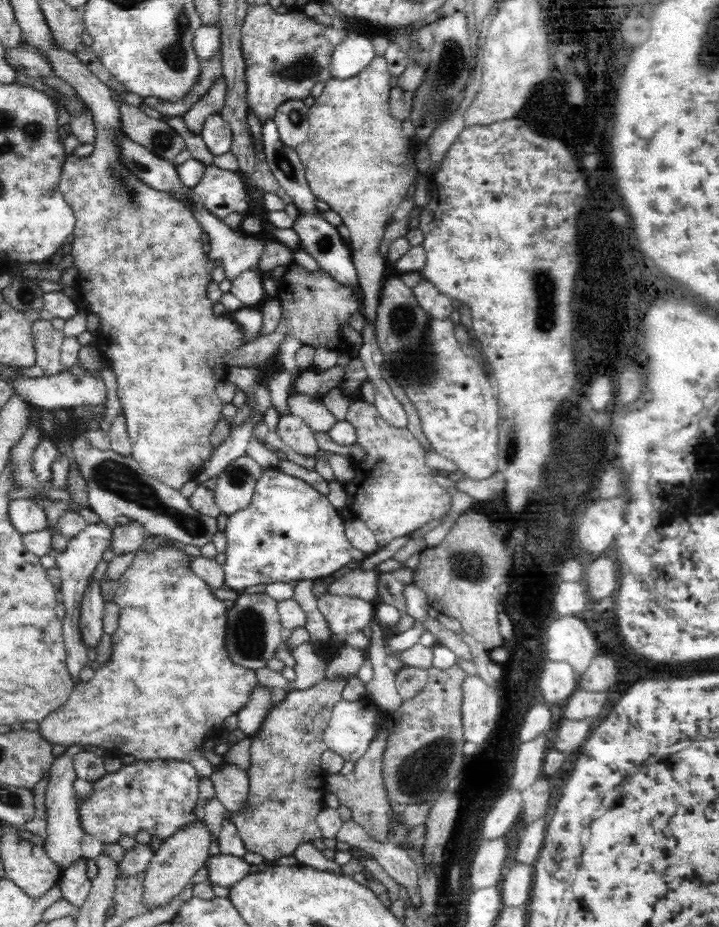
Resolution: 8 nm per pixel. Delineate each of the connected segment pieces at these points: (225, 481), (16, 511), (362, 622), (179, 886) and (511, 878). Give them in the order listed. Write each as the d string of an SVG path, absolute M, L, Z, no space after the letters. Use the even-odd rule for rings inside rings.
M247 454L236 458L217 476L214 491L219 511L232 516L238 510L250 506L256 481L262 476L263 468Z
M15 499L8 504L8 519L16 531L26 534L47 528L46 514L34 499Z
M325 592L317 600L317 608L324 615L332 633L318 648L322 650L324 658L330 658L346 645L346 637L354 632L362 632L364 627L370 625L374 618L375 604L358 597L335 596L334 593Z
M198 820L194 825L189 825L182 832L175 833L170 839L164 840L145 870L145 881L143 884L142 900L144 904L160 908L168 906L170 900L180 894L190 878L205 865L206 858L209 856L211 845L210 831L206 827L206 822Z
M514 864L500 884L500 898L503 906L524 906L532 890L532 866Z

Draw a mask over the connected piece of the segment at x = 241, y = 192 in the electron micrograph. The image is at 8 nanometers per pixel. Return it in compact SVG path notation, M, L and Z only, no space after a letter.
M214 164L205 168L203 177L192 192L198 204L221 220L234 212L249 216L252 210L252 201L239 173Z

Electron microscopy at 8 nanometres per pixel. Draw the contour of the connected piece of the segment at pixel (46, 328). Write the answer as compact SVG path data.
M40 319L31 324L35 342L35 364L44 370L43 376L58 374L63 368L60 362L63 331L52 327L49 320Z

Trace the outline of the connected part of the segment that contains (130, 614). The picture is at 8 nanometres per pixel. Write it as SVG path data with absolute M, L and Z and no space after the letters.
M165 544L154 549L139 548L132 564L130 564L130 568L124 572L119 582L114 603L120 607L120 620L118 629L111 636L112 654L109 661L104 663L104 666L100 666L100 670L96 672L96 676L92 680L89 682L80 681L74 686L66 705L60 705L39 722L38 731L40 735L52 745L72 746L72 744L80 744L86 746L86 744L90 744L90 746L105 748L106 752L114 757L121 758L122 754L130 754L130 756L136 758L136 761L156 760L156 758L160 760L170 760L170 758L176 760L176 758L180 758L182 762L189 762L200 778L209 778L212 781L216 792L215 796L224 805L226 816L230 817L232 814L242 812L246 798L248 798L249 780L247 772L233 764L222 763L219 767L215 767L202 754L202 744L206 740L210 740L210 736L214 736L216 732L222 730L222 722L228 716L232 716L232 714L236 714L236 712L246 707L254 690L259 686L258 678L254 673L255 670L234 663L234 660L230 659L229 652L226 651L226 606L222 604L222 600L218 600L210 592L209 586L191 570L191 557L185 554L182 548L175 548L174 545Z

